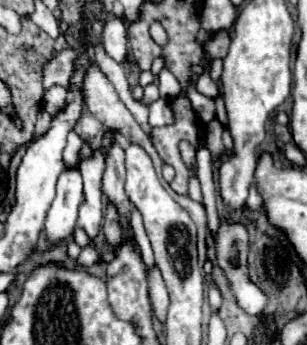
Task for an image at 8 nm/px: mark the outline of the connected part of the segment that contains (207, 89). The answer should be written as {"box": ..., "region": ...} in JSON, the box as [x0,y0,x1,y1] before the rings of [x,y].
{"box":[196,65,220,99],"region":[[[206,65],[204,67],[204,73],[198,77],[198,83],[196,83],[196,89],[198,89],[198,93],[202,93],[202,95],[206,95],[206,97],[210,97],[210,99],[218,99],[220,97],[220,87],[210,79],[210,65]]]}

